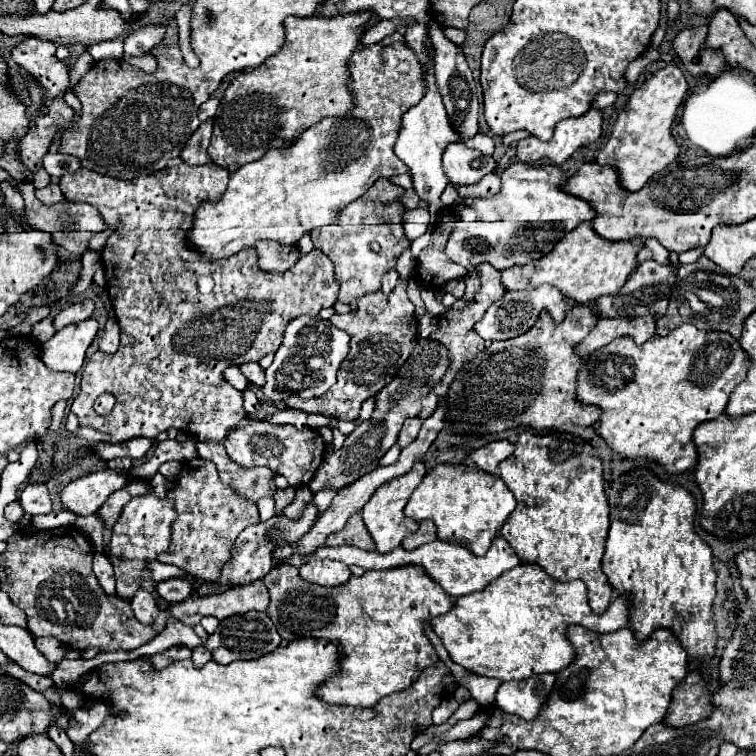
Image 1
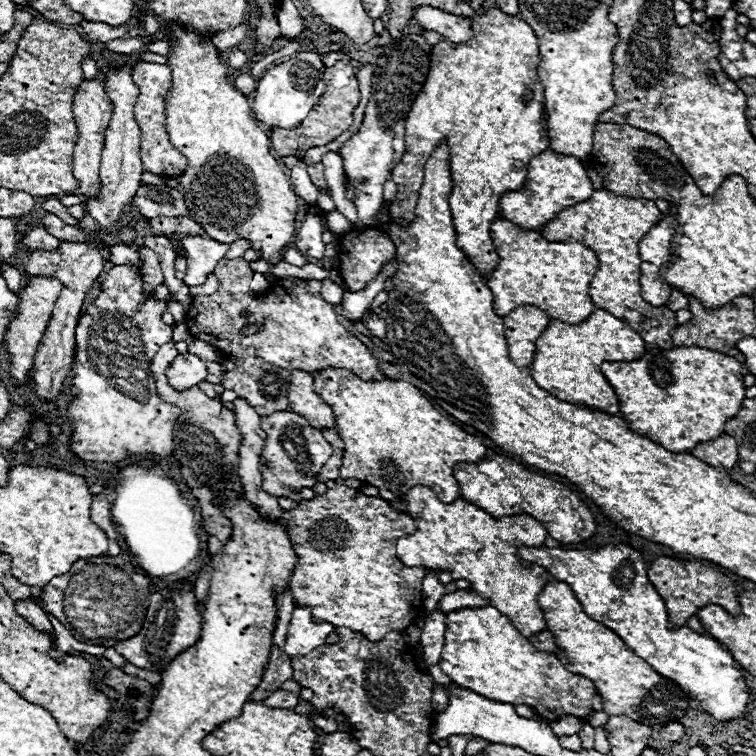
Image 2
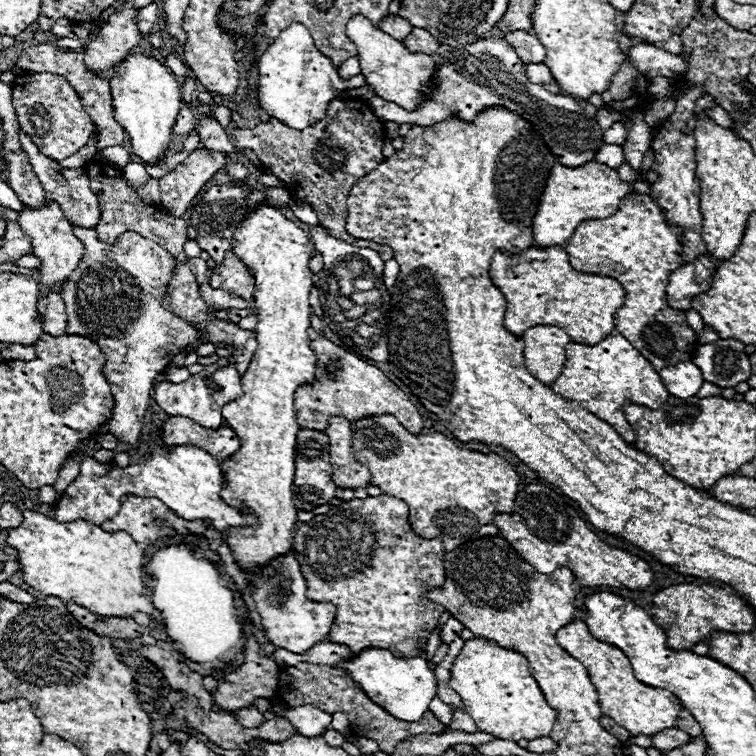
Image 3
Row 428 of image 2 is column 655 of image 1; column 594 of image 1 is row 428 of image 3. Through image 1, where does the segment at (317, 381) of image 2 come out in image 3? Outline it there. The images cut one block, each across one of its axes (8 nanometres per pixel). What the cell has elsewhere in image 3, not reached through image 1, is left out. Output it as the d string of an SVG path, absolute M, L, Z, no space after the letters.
M392 414L366 416L362 420L350 422L352 428L352 454L358 462L368 466L370 484L378 486L384 494L400 498L410 508L410 526L422 538L440 538L444 550L450 552L456 546L476 540L482 536L498 534L498 528L492 522L496 512L514 510L514 498L518 492L518 474L514 468L500 458L498 454L482 454L476 450L458 448L450 438L440 432L428 430L426 434L408 432Z

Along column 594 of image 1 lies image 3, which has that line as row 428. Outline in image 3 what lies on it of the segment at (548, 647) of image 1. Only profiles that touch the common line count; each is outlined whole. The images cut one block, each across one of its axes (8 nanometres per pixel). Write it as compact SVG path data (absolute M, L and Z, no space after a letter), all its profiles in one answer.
M608 334L594 346L570 342L566 346L562 374L552 382L552 390L580 402L586 410L608 422L628 444L634 442L634 432L622 410L624 400L656 410L668 398L668 390L662 384L662 378L656 374L654 366L620 334Z

